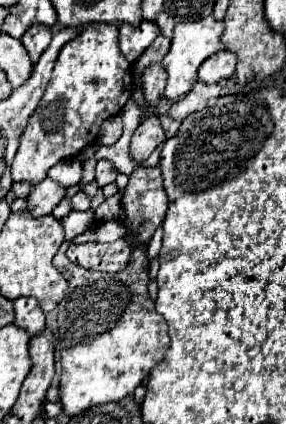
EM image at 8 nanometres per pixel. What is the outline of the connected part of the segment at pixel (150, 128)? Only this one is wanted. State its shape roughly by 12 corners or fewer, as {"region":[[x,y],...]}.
{"region":[[157,116],[137,126],[129,156],[145,162],[163,140]]}

